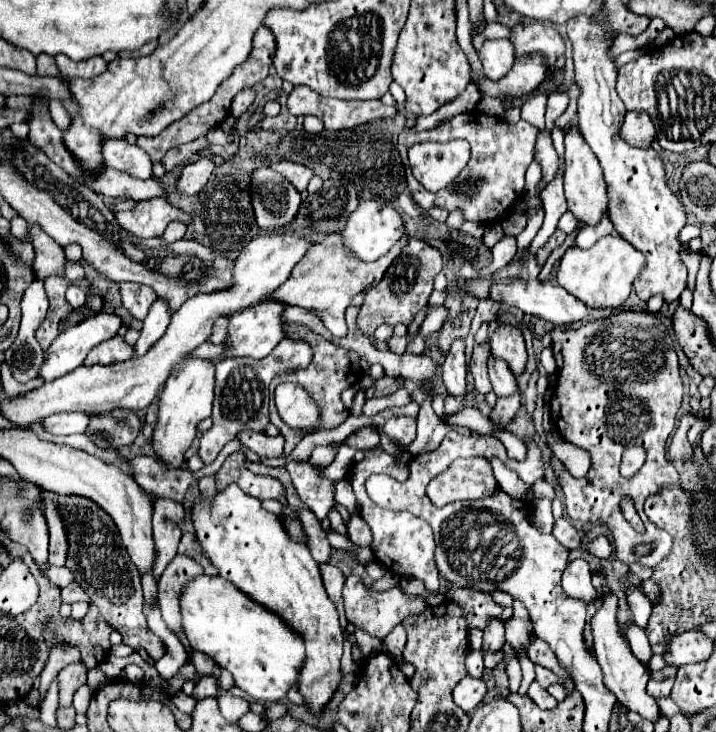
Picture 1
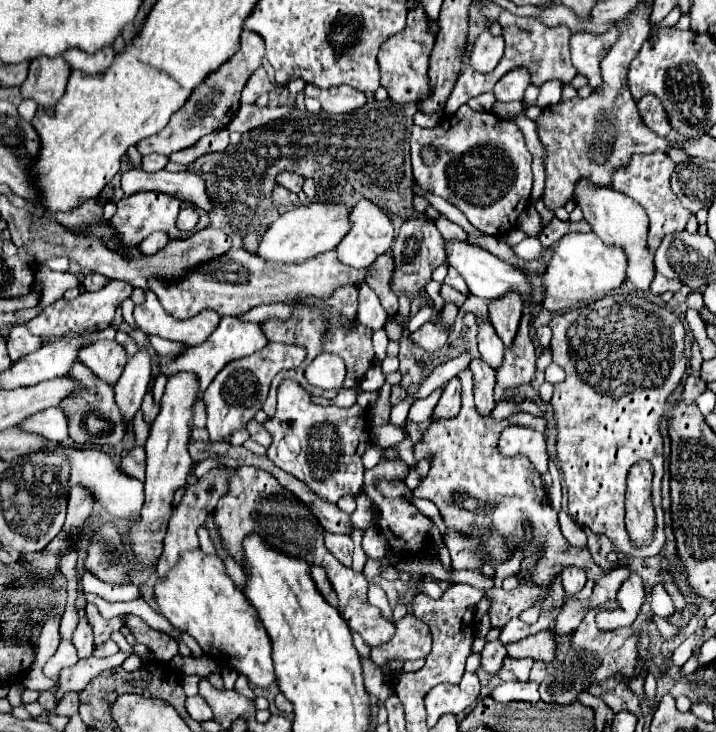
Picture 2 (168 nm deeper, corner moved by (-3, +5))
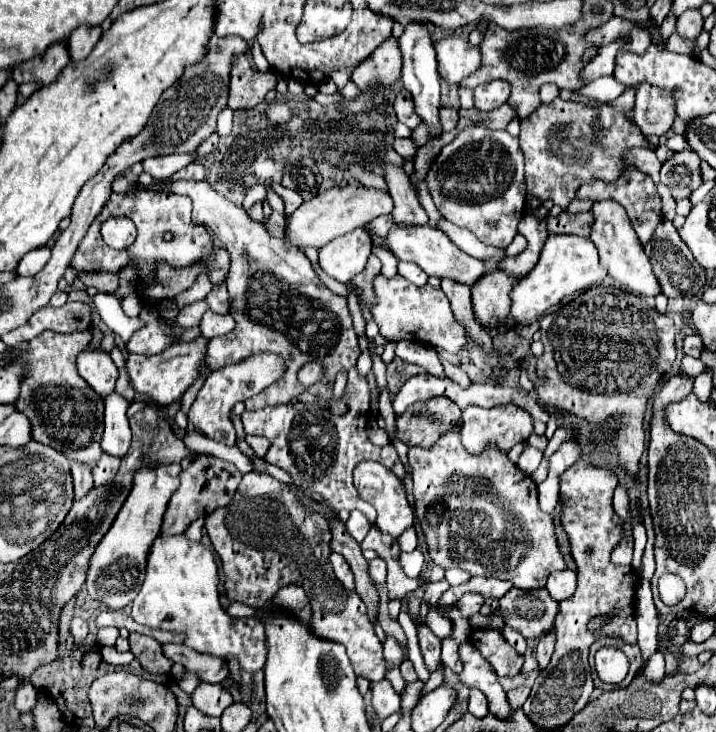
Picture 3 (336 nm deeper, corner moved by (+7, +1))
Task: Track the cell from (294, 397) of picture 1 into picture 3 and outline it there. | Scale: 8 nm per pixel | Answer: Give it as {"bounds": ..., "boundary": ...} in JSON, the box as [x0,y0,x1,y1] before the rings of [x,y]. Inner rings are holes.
{"bounds":[242,367,404,523],"boundary":[[[356,367],[348,373],[346,387],[348,411],[346,415],[330,415],[328,411],[320,411],[316,405],[276,405],[264,407],[260,411],[244,411],[242,423],[246,435],[264,435],[270,441],[270,449],[264,459],[272,465],[282,467],[294,481],[298,489],[310,489],[322,495],[330,507],[336,511],[358,509],[362,511],[370,523],[376,521],[374,509],[358,497],[358,491],[353,483],[354,467],[360,461],[378,461],[388,467],[398,479],[404,481],[404,465],[392,445],[376,447],[366,437],[366,415],[370,413],[368,399],[368,383],[358,377]],[[292,433],[292,435],[290,435]]]}

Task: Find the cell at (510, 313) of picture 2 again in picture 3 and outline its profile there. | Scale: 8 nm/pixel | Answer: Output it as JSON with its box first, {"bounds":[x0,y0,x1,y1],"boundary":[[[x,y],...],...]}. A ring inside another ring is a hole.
{"bounds":[472,271,514,325],"boundary":[[[506,271],[486,273],[472,287],[472,307],[474,315],[482,325],[490,325],[492,319],[502,323],[510,313],[510,291],[514,285],[514,275]]]}

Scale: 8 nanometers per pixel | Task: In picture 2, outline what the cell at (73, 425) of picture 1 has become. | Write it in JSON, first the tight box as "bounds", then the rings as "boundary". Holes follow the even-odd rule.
{"bounds":[18,407,68,443],"boundary":[[[48,407],[44,411],[38,411],[26,417],[18,427],[22,431],[40,435],[54,443],[60,443],[62,439],[68,437],[68,419],[64,419],[64,413],[60,411],[60,407]]]}

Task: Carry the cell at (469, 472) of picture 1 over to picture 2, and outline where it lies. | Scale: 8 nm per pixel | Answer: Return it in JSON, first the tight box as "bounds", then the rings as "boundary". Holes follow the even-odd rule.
{"bounds":[414,369,630,637],"boundary":[[[464,369],[456,377],[460,379],[460,385],[462,385],[462,409],[452,419],[440,419],[440,423],[436,423],[436,421],[430,423],[430,427],[424,431],[420,443],[414,447],[416,459],[426,459],[430,463],[430,471],[428,471],[426,479],[420,483],[420,487],[414,489],[414,495],[432,501],[438,507],[440,517],[446,523],[446,527],[450,527],[462,535],[470,535],[470,533],[474,533],[474,529],[478,529],[480,535],[484,535],[488,531],[498,531],[506,539],[508,555],[514,555],[520,549],[520,545],[524,543],[524,539],[526,539],[524,537],[526,535],[524,521],[530,521],[532,541],[526,545],[524,557],[530,557],[530,555],[536,555],[538,551],[542,551],[536,567],[532,569],[532,573],[528,577],[536,585],[552,585],[558,579],[558,575],[562,573],[562,569],[570,567],[570,565],[584,569],[588,579],[596,579],[594,593],[588,601],[568,599],[568,601],[564,601],[564,605],[556,617],[554,637],[570,635],[580,625],[582,617],[586,615],[586,611],[590,607],[616,599],[616,591],[630,575],[630,569],[616,569],[616,571],[604,575],[603,570],[592,561],[588,547],[570,545],[564,539],[564,535],[560,533],[558,515],[550,507],[548,493],[544,489],[542,477],[536,471],[536,467],[532,467],[532,463],[524,455],[504,457],[498,451],[498,439],[506,427],[524,425],[524,427],[532,427],[536,431],[546,431],[546,421],[540,417],[534,417],[530,413],[516,413],[504,421],[496,421],[492,417],[482,417],[474,407],[472,371]],[[470,501],[476,501],[478,505],[474,509],[470,509],[472,507],[472,505],[468,505]],[[486,503],[490,505],[490,515],[482,509],[482,505],[486,505]],[[486,517],[490,517],[490,523],[480,525],[478,521],[486,521]]]}

